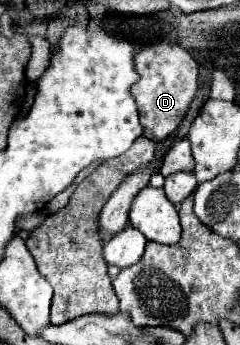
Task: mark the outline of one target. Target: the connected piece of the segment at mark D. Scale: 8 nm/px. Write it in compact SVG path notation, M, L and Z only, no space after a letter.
M155 43L137 53L135 71L139 73L139 81L131 87L131 95L137 103L141 125L151 133L153 139L163 141L181 125L191 101L197 95L199 65L181 45Z

